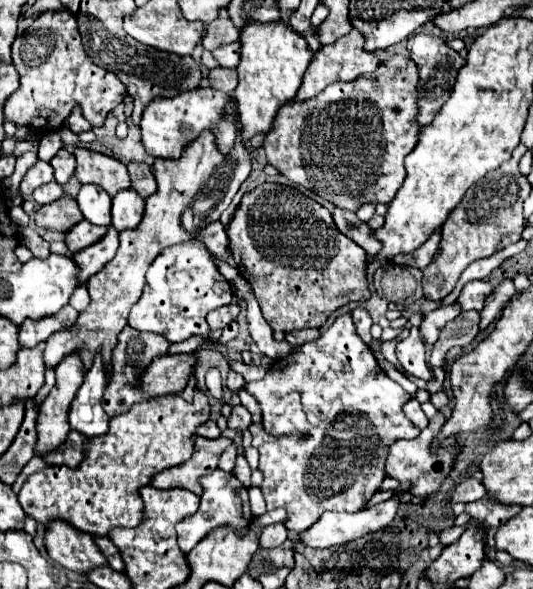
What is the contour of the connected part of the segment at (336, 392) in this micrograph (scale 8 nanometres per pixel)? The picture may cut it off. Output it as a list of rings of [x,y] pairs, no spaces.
[[[351,315],[337,317],[317,341],[295,347],[285,359],[273,361],[267,375],[261,381],[247,383],[245,389],[261,405],[265,431],[277,439],[275,443],[259,447],[259,471],[263,473],[259,489],[267,501],[267,511],[283,507],[287,511],[287,521],[283,521],[283,525],[299,535],[325,511],[357,513],[365,509],[367,501],[387,477],[385,459],[389,447],[399,439],[413,439],[421,433],[403,413],[403,405],[411,395],[385,377],[369,345],[357,335]]]

